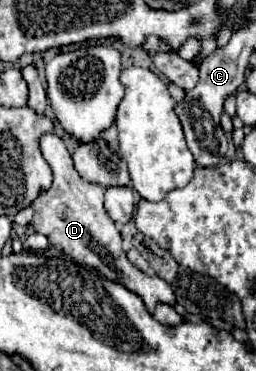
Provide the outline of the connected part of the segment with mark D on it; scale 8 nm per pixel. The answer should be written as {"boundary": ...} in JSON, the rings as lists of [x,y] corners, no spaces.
{"boundary":[[[45,133],[39,141],[39,145],[41,145],[41,153],[45,157],[45,161],[49,163],[49,167],[53,171],[53,185],[49,191],[41,193],[37,197],[37,201],[33,201],[35,215],[33,215],[31,223],[33,223],[35,231],[45,235],[49,239],[49,243],[59,253],[69,255],[79,265],[97,269],[109,281],[121,283],[129,291],[137,293],[143,299],[149,313],[153,313],[157,303],[165,303],[165,305],[173,307],[175,305],[173,289],[161,277],[157,277],[157,275],[149,277],[147,273],[143,273],[141,269],[137,269],[135,265],[129,263],[125,251],[121,249],[119,229],[111,221],[111,217],[105,213],[105,207],[103,207],[105,189],[101,185],[87,183],[79,177],[79,173],[73,167],[73,159],[71,159],[67,147],[59,137],[55,137],[53,133]]]}

